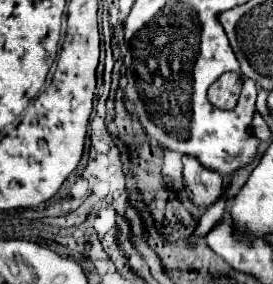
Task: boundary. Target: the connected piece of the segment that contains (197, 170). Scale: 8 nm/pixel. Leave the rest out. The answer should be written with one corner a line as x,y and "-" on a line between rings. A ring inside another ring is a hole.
183,156
183,176
185,176
185,188
191,192
191,202
195,206
213,206
221,196
225,188
225,180
215,174
207,172
197,160
191,160
189,156

